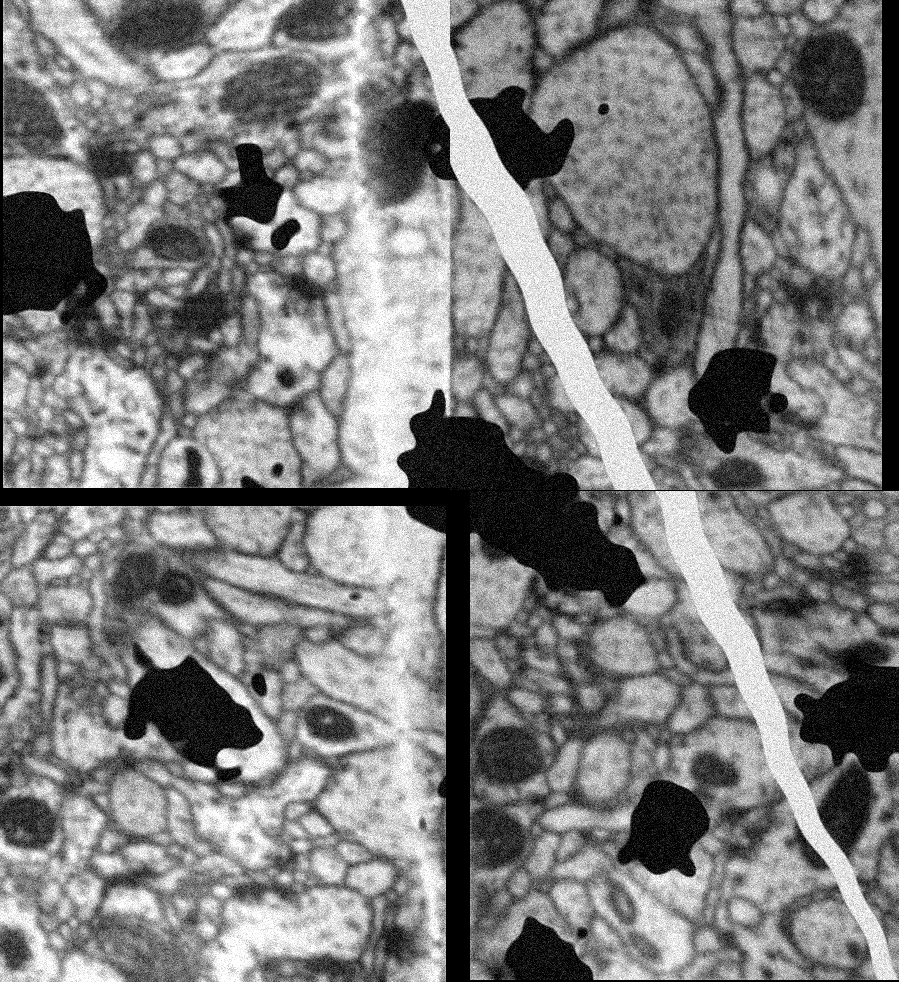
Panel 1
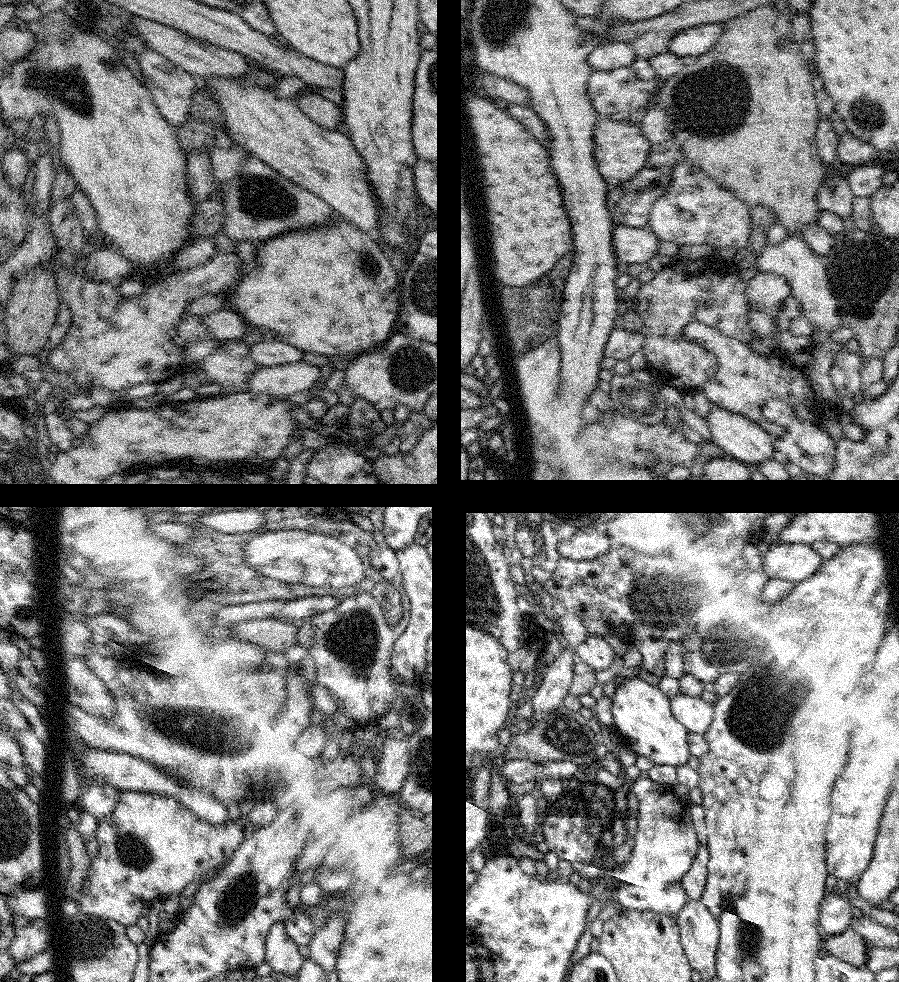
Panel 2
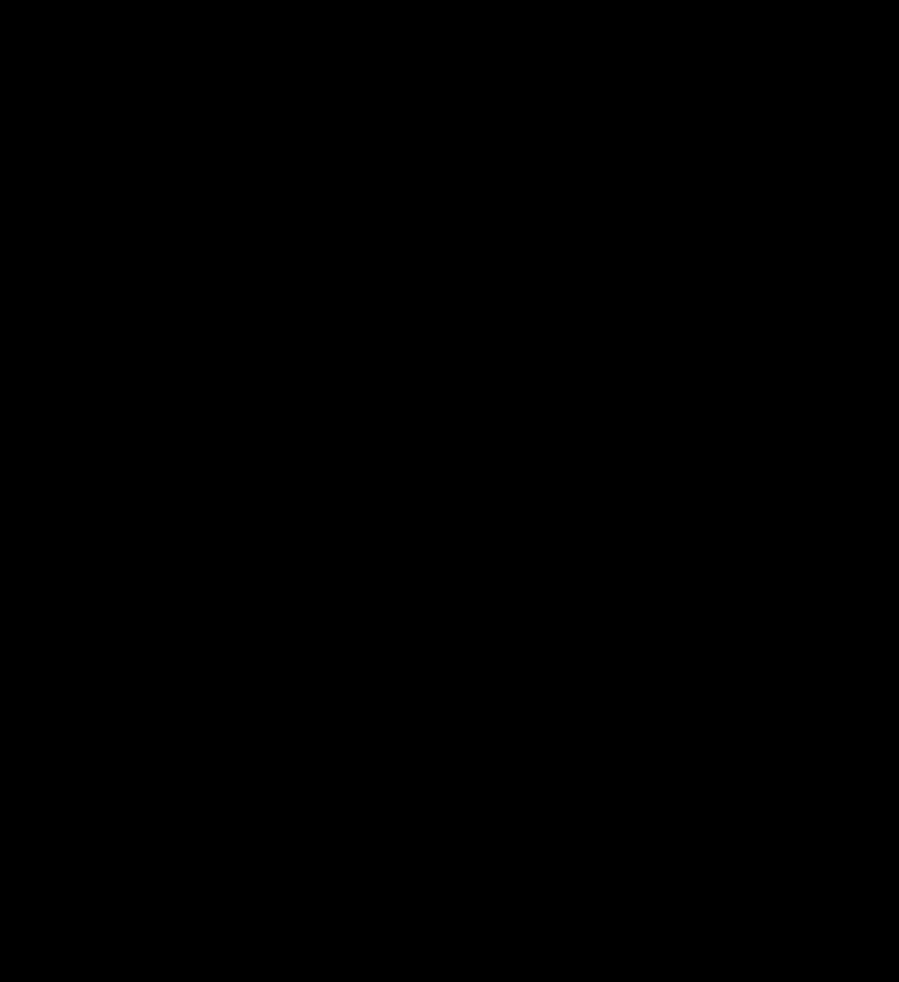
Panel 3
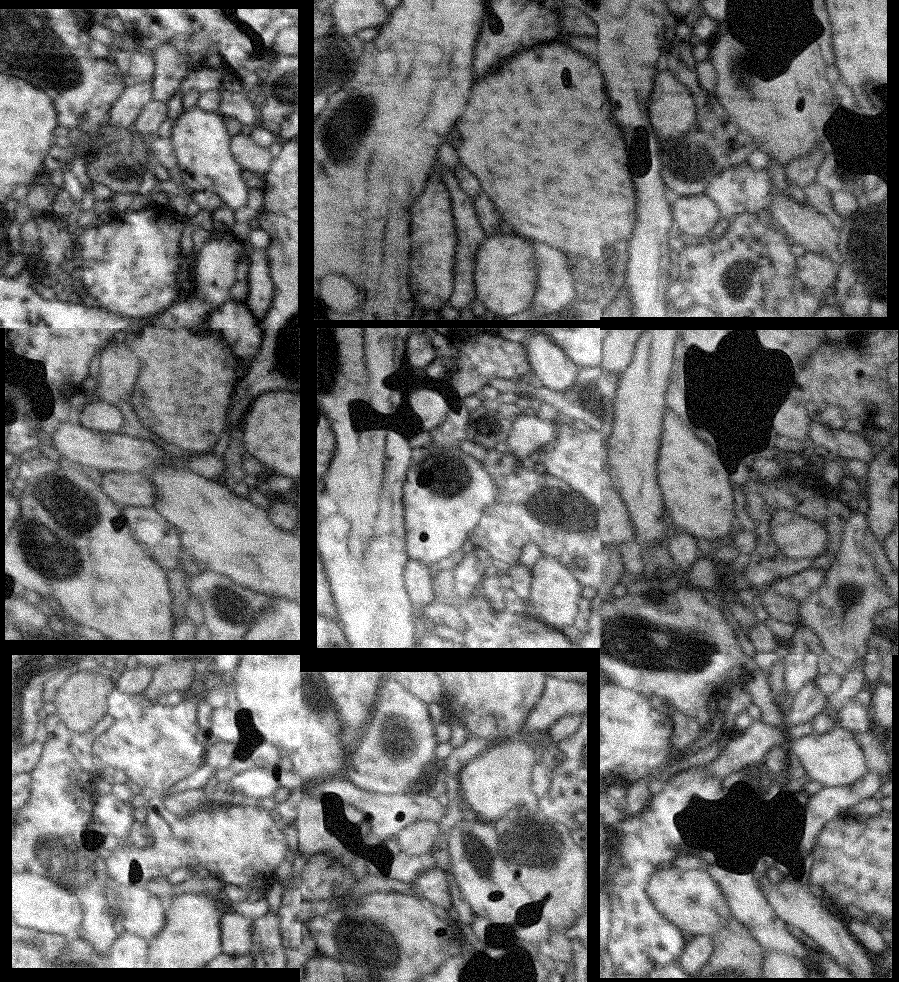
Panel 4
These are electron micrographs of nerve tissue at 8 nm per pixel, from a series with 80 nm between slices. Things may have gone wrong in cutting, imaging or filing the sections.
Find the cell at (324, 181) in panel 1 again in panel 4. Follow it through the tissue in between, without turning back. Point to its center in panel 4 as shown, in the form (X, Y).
(253, 157)

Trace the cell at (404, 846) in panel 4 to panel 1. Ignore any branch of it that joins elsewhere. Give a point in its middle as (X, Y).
(543, 858)

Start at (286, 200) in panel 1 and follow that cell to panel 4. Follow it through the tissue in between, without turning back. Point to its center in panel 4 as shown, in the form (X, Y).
(200, 140)

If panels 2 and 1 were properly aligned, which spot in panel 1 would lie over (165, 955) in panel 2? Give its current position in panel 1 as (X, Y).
(744, 871)

